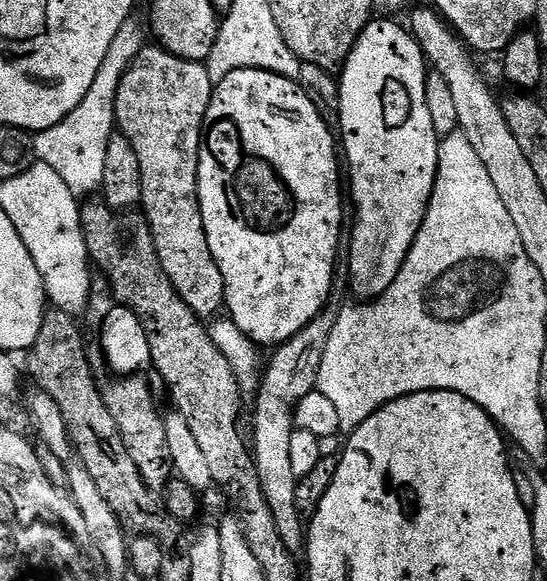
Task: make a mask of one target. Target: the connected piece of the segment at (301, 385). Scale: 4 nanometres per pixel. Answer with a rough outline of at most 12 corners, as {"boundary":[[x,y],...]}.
{"boundary":[[356,207],[341,208],[325,308],[270,355],[256,393],[254,463],[285,547],[304,550],[291,437],[350,296]]}

